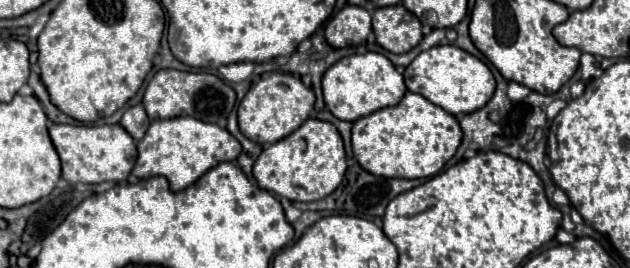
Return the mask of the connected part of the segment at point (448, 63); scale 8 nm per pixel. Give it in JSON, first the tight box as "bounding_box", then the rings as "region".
{"bounding_box":[404,44,496,114],"region":[[[446,44],[446,46],[434,46],[430,50],[420,52],[410,66],[404,72],[404,82],[410,92],[416,92],[430,100],[432,104],[444,108],[450,114],[470,114],[480,110],[494,94],[496,82],[490,72],[490,68],[478,60],[476,56],[468,54],[466,50]]]}

